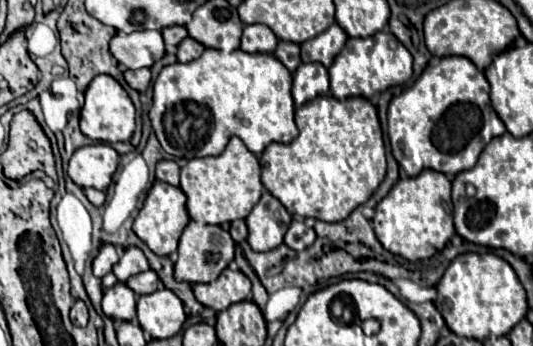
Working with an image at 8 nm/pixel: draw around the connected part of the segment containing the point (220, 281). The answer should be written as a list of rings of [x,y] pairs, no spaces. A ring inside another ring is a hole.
[[[225,269],[217,277],[215,283],[211,283],[211,285],[203,285],[203,283],[197,285],[195,283],[191,287],[193,287],[197,301],[213,311],[223,311],[233,303],[251,299],[251,283],[241,271]]]

